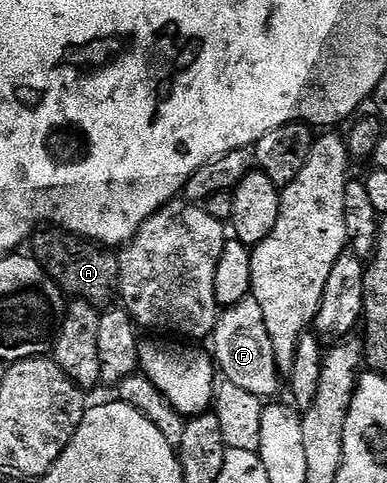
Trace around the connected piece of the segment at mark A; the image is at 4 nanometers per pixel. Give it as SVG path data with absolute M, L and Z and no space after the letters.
M62 228L36 229L30 246L30 253L43 265L47 275L58 284L64 295L92 304L116 297L119 289L119 255L114 249L92 242L90 238L69 234Z

